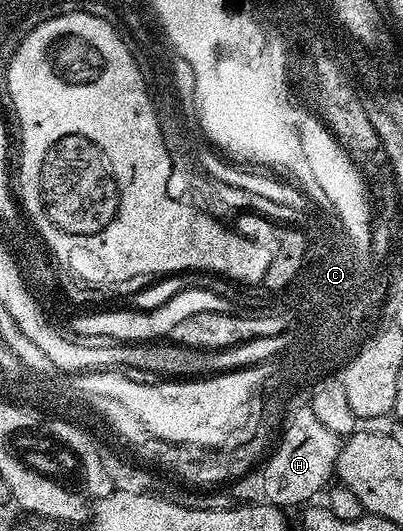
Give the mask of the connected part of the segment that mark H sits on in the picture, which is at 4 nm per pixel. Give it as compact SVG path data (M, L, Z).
M309 405L295 406L281 426L280 438L269 452L270 460L262 471L265 502L283 509L309 504L313 500L310 498L331 482L329 479L332 479L338 466L339 450L340 436L324 426L316 417L316 413L312 413Z

